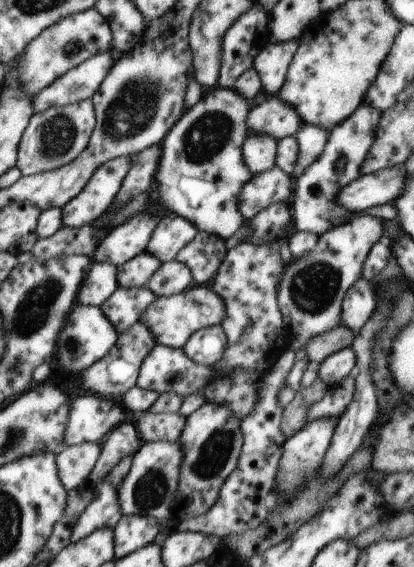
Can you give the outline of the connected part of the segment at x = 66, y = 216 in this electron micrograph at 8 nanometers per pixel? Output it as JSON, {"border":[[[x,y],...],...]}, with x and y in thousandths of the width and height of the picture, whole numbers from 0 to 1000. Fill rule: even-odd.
{"border":[[[295,275],[246,289],[208,330],[147,367],[152,400],[193,402],[234,388],[271,362],[314,302],[319,280]]]}

